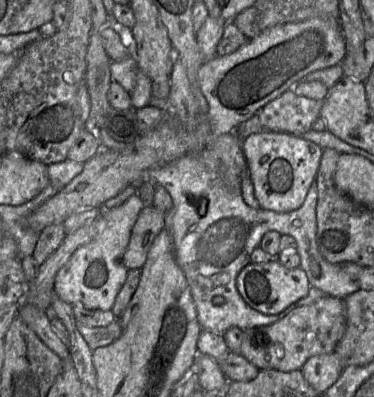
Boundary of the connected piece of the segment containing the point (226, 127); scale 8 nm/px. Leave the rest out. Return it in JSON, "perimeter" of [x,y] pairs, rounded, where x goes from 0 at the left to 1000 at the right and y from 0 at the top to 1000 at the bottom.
{"perimeter":[[[850,43],[717,71],[628,131],[551,151],[529,176],[529,207],[559,267],[548,300],[564,312],[564,343],[631,332],[636,317],[684,290],[714,259],[781,227],[824,186],[912,161],[922,139],[925,103],[904,48]]]}

